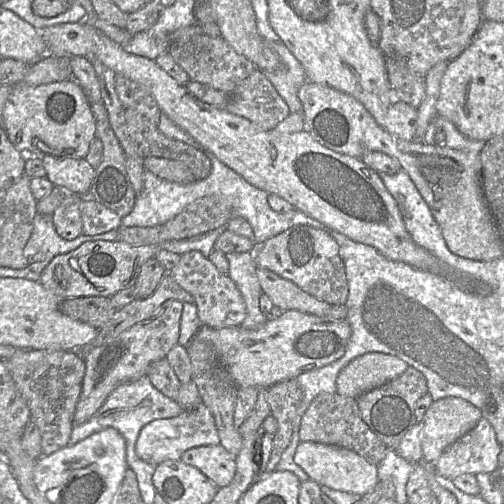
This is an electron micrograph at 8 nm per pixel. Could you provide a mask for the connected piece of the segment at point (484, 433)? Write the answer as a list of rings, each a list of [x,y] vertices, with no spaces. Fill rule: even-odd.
[[[481,417],[477,425],[452,443],[434,463],[437,474],[453,480],[463,474],[496,473],[501,445],[495,431],[487,419]]]

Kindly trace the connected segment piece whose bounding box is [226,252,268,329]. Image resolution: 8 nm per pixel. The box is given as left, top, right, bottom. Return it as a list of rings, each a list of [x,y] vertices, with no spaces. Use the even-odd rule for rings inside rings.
[[[250,252],[227,253],[226,258],[229,263],[228,276],[236,284],[246,305],[246,317],[241,327],[256,329],[268,321],[259,307],[259,298],[263,292],[256,273],[256,265]]]

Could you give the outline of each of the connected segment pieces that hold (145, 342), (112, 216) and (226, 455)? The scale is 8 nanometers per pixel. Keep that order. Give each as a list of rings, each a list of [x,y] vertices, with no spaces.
[[[167,300],[150,318],[134,324],[114,339],[92,349],[85,355],[85,375],[72,425],[86,422],[118,385],[147,375],[152,363],[166,357],[168,352],[178,344],[182,311],[181,301]]]
[[[82,199],[80,213],[83,235],[102,234],[121,226],[122,218],[94,199]]]
[[[221,444],[187,449],[180,459],[200,470],[217,487],[228,485],[236,473],[236,456],[228,452]]]

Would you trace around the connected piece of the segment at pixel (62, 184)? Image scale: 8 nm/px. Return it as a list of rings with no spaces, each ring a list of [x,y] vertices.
[[[42,157],[46,178],[67,193],[87,195],[94,178],[95,169],[84,158]]]

